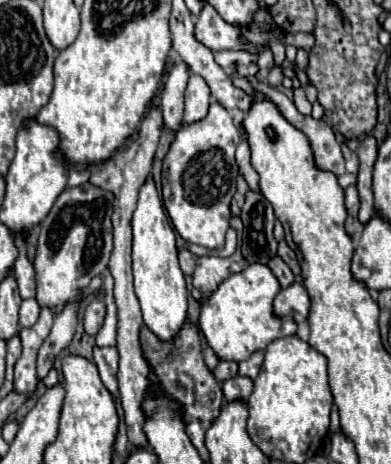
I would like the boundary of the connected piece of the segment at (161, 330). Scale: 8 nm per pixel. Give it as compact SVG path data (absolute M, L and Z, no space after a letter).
M152 176L140 188L138 208L132 216L132 272L134 272L134 292L142 308L144 326L156 334L162 342L176 338L188 316L188 290L186 280L178 264L176 236L174 228L162 208L162 200L156 192Z

